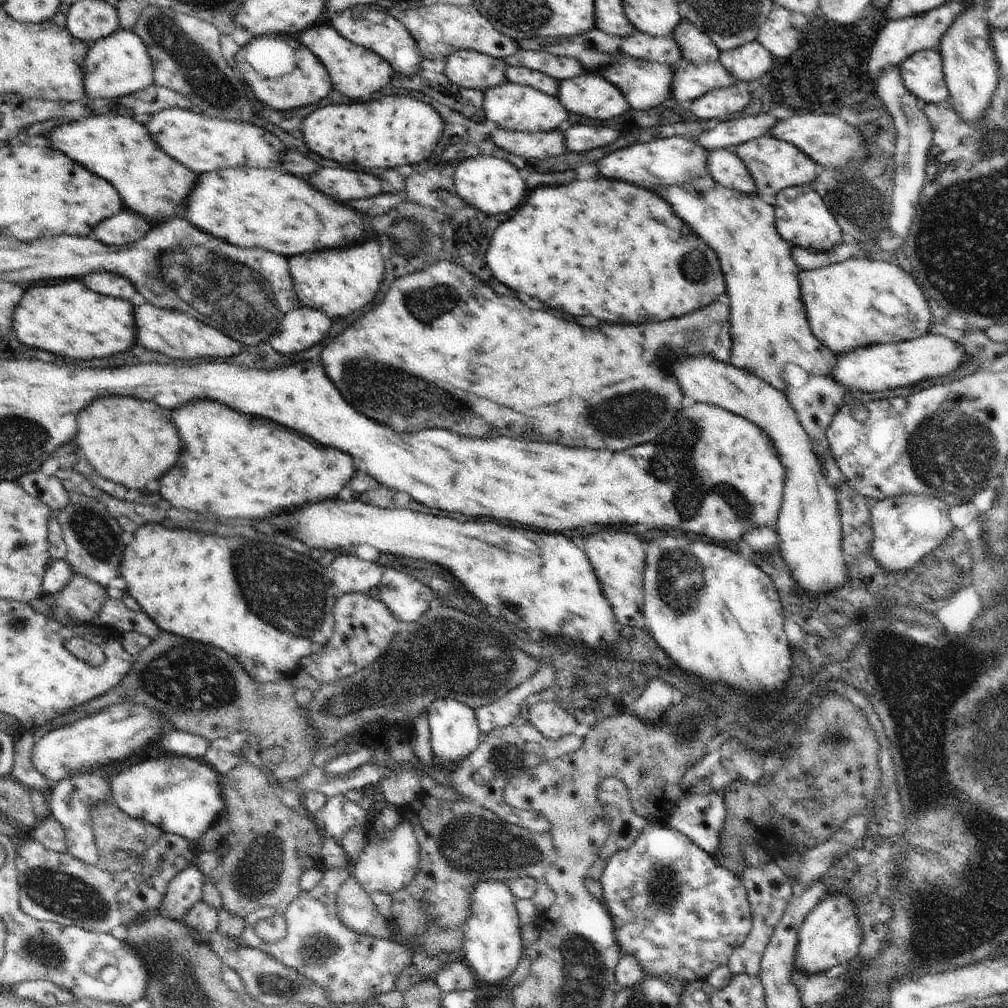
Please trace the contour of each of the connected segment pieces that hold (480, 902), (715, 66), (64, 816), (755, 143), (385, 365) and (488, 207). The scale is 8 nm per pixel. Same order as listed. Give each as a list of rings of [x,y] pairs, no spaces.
[[[480,881],[471,892],[470,916],[464,924],[461,956],[475,972],[479,984],[501,986],[522,960],[521,920],[510,882]]]
[[[680,58],[672,66],[675,68],[675,77],[671,96],[682,105],[711,90],[733,87],[738,82],[718,61],[695,65]]]
[[[103,767],[90,774],[64,779],[52,785],[50,796],[48,796],[50,816],[54,817],[63,826],[68,853],[93,867],[97,866],[99,854],[91,827],[92,815],[94,814],[92,808],[99,802],[111,802],[111,788],[109,785],[111,776],[106,774],[107,768]]]
[[[766,136],[751,140],[733,148],[736,156],[744,162],[753,176],[758,194],[777,195],[786,187],[809,185],[818,175],[819,166],[797,146],[781,141],[776,137]]]
[[[438,261],[433,264],[426,264],[423,271],[413,272],[412,274],[400,277],[395,280],[392,288],[386,294],[386,300],[376,306],[372,312],[362,316],[354,326],[346,328],[338,338],[330,342],[330,346],[324,348],[322,360],[324,360],[324,370],[330,376],[332,382],[340,384],[338,390],[340,394],[366,418],[380,422],[384,426],[390,426],[392,430],[400,432],[420,432],[426,428],[444,428],[460,436],[468,438],[498,438],[498,436],[510,436],[516,440],[548,440],[564,446],[576,446],[576,448],[608,448],[608,450],[626,450],[644,442],[656,440],[670,424],[674,422],[676,415],[682,410],[683,400],[686,397],[674,374],[670,374],[670,364],[676,362],[681,357],[712,357],[720,362],[730,360],[730,346],[732,346],[732,336],[730,336],[730,306],[722,302],[714,302],[706,308],[694,310],[690,314],[684,314],[680,318],[670,318],[666,322],[656,322],[656,324],[642,324],[642,326],[616,326],[616,324],[600,324],[600,328],[582,328],[574,322],[562,322],[548,312],[534,312],[526,308],[518,298],[512,296],[502,296],[482,282],[477,276],[468,272],[463,266],[455,265],[450,261]]]
[[[488,155],[470,157],[456,167],[453,179],[460,198],[463,198],[467,205],[486,214],[499,215],[520,208],[529,193],[526,182],[520,177],[518,169],[510,161],[500,157]]]

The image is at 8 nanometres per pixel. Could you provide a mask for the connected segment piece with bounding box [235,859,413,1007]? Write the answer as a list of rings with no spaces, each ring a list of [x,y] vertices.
[[[347,860],[348,865],[335,867],[325,870],[322,880],[309,891],[302,891],[284,911],[287,924],[287,934],[282,941],[274,944],[268,944],[258,938],[256,933],[256,924],[260,920],[268,920],[277,913],[274,907],[262,907],[251,912],[246,918],[246,924],[242,934],[235,939],[239,947],[250,947],[260,949],[266,954],[272,955],[278,962],[281,962],[289,969],[296,971],[299,975],[307,978],[316,985],[325,989],[325,996],[331,1002],[342,1007],[351,1003],[366,1003],[368,999],[391,993],[396,990],[396,981],[402,971],[413,964],[413,952],[396,939],[390,937],[375,937],[369,934],[362,934],[349,930],[347,926],[339,919],[337,913],[337,892],[341,884],[344,884],[348,877],[352,876],[351,870],[354,861]]]

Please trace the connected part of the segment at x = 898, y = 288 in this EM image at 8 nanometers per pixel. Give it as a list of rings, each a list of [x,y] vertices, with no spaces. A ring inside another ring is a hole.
[[[850,257],[827,267],[801,271],[799,276],[812,334],[834,354],[923,337],[938,319],[932,318],[930,302],[921,286],[898,264]]]

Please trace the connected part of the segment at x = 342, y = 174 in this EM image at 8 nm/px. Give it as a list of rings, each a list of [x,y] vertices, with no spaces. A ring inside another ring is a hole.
[[[321,168],[312,178],[312,186],[336,198],[339,203],[381,195],[390,190],[389,183],[366,172],[346,168]]]

